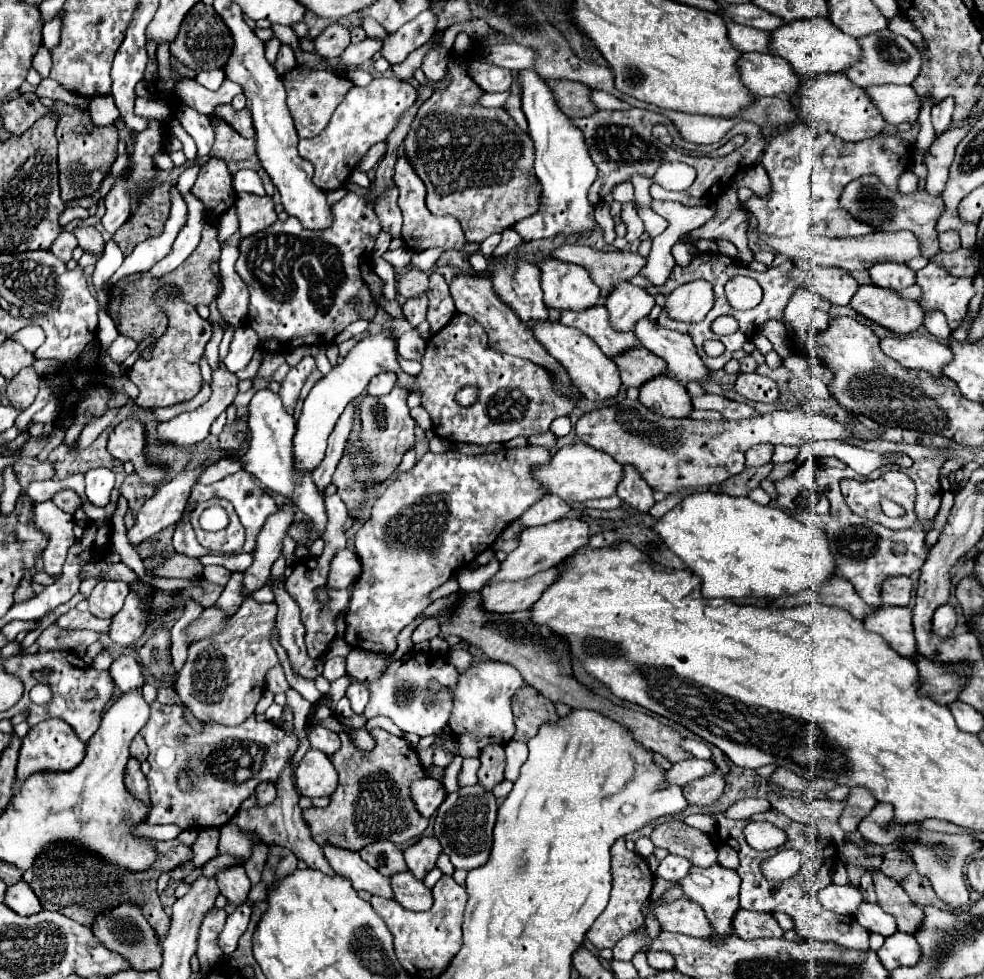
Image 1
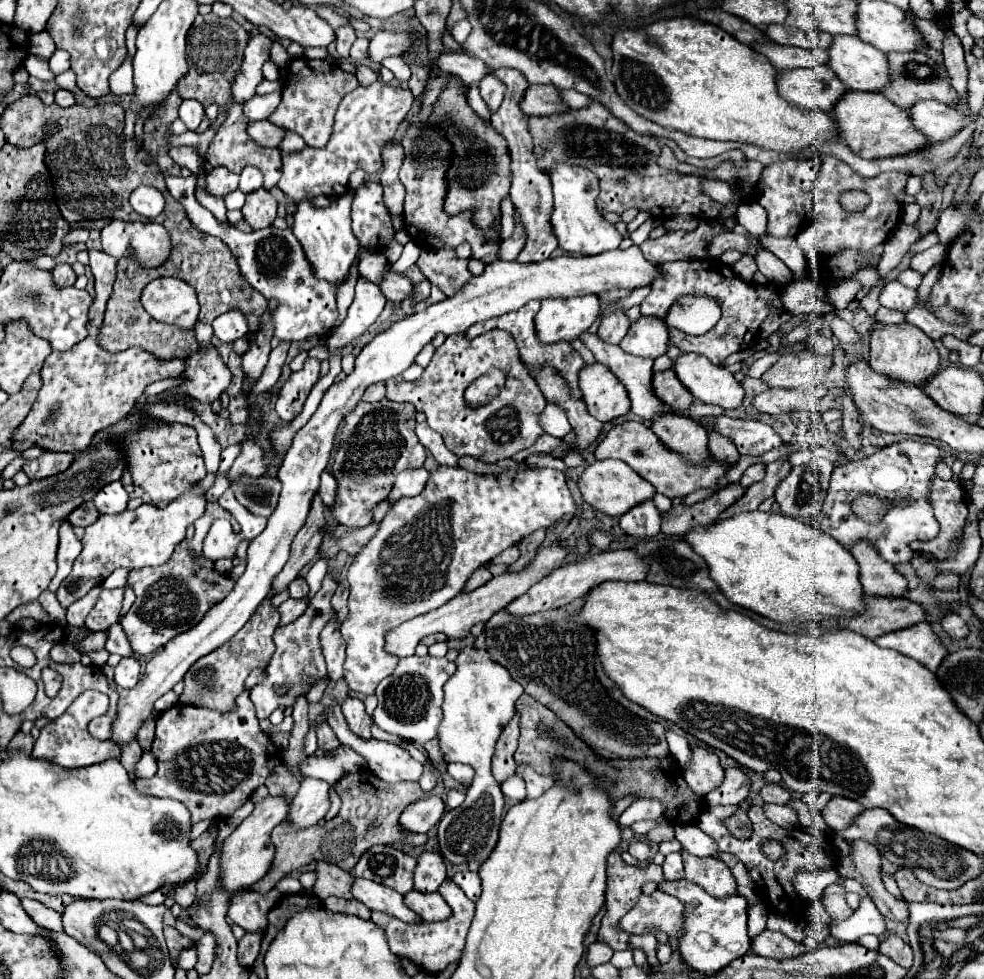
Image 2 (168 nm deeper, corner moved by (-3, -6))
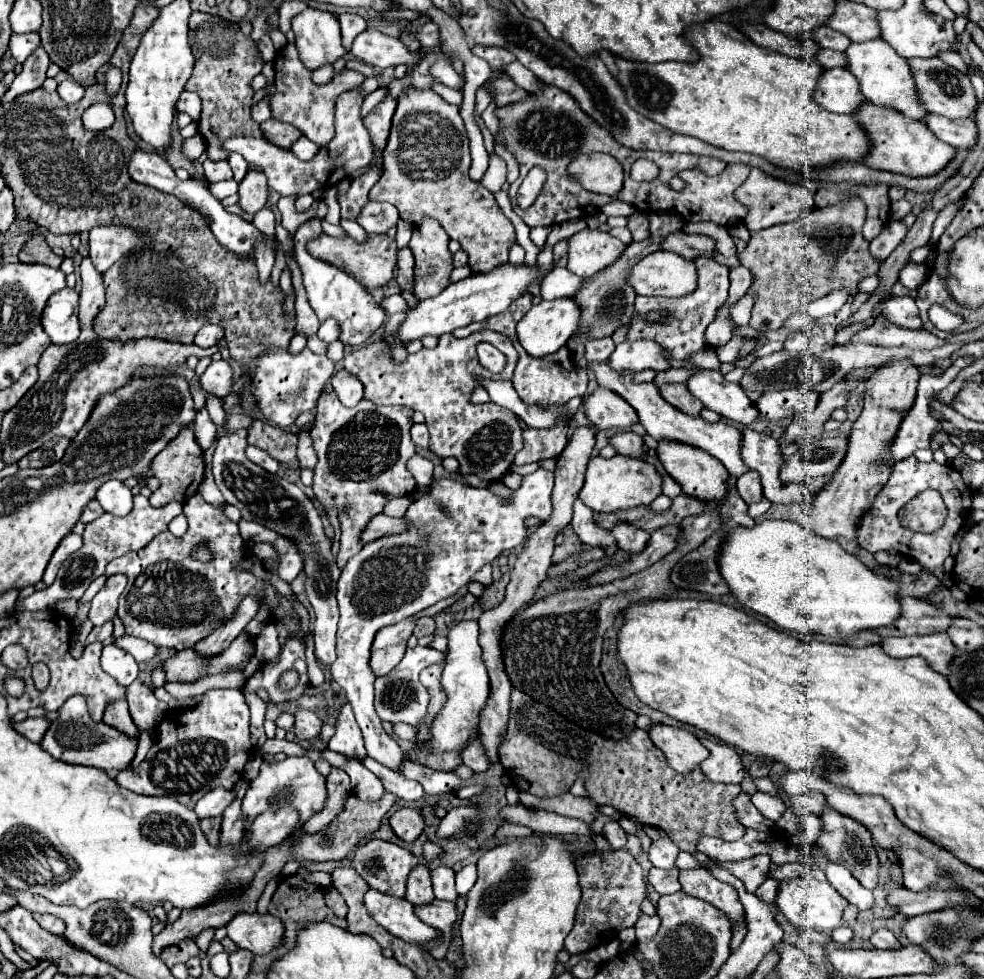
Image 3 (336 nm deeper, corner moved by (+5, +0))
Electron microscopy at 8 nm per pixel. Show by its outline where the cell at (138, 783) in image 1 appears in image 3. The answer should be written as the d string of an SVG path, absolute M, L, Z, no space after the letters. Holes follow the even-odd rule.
M121 699L121 701L113 701L105 707L105 713L103 713L103 721L107 725L113 725L115 729L121 729L133 737L139 735L139 729L133 725L133 719L129 717L129 711L127 711L127 701Z

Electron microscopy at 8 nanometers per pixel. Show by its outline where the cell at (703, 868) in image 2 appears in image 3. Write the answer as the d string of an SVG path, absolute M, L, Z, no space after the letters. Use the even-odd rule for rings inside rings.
M699 867L693 871L681 871L679 883L687 895L703 899L711 903L715 909L719 909L721 913L725 913L733 927L737 927L747 919L745 909L737 897L737 891L731 885L725 885L715 877L711 877L707 869Z

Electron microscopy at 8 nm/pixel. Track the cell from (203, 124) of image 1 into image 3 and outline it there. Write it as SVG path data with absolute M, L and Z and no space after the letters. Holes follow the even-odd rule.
M185 91L181 95L181 101L177 103L177 109L187 113L187 115L191 115L193 121L199 121L199 113L201 113L201 99L199 99L199 95L193 93L193 91Z

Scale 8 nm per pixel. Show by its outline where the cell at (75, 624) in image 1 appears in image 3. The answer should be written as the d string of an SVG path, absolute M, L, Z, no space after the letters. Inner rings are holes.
M121 637L121 639L115 639L115 643L125 649L127 653L131 653L135 657L137 663L145 663L145 661L151 661L155 655L157 655L157 647L145 639L139 639L139 637Z

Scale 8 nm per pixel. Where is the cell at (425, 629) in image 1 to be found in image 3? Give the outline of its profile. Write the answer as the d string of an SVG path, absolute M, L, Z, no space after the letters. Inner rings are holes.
M421 617L417 623L415 623L415 631L413 635L415 637L425 637L425 635L433 635L435 631L435 621L431 617Z

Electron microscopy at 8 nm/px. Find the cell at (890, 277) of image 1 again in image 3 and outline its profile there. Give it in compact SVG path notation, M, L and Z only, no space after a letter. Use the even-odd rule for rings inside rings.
M889 297L883 305L883 313L887 321L899 325L903 329L923 329L923 321L919 317L919 309L915 299L911 297Z

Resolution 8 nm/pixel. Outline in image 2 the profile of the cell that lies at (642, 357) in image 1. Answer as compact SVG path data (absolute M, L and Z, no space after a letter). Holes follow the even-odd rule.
M673 369L653 373L651 385L653 385L655 395L663 403L667 403L669 407L673 407L673 409L685 411L693 403L693 395L689 395L689 391L685 391L685 387L681 385L681 381L677 379L677 375L675 375Z

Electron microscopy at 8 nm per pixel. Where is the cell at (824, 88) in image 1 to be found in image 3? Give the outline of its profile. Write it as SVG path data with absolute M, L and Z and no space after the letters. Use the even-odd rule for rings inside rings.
M863 103L853 117L865 127L873 147L865 159L865 165L879 171L899 173L907 177L931 177L941 173L957 155L957 149L939 141L927 125L917 125L917 121L905 121L901 113L893 113L891 109L877 109L877 105Z

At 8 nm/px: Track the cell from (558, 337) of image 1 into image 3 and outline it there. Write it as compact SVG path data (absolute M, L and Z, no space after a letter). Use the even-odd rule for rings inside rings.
M599 387L593 395L583 399L587 419L597 429L615 429L615 431L627 431L635 423L639 423L639 417L635 409L617 397L617 393Z

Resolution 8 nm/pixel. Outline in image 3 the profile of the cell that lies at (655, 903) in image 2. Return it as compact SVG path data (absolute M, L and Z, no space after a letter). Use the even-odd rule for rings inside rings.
M623 849L595 853L575 859L581 887L581 901L575 915L575 925L565 939L565 949L571 955L583 955L607 943L609 937L615 937L621 929L633 927L641 915L641 901L647 895L643 883L643 869L637 861Z

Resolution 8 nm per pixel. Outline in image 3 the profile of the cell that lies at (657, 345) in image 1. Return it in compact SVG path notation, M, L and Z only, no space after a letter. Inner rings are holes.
M713 369L697 371L687 381L687 387L691 395L697 397L707 409L717 411L721 417L729 421L751 425L759 417L757 407L745 395L745 391L737 383L725 381L719 371Z

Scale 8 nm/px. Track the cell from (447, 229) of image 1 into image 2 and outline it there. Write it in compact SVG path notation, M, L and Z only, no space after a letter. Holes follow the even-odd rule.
M417 123L411 125L403 137L403 149L405 149L405 159L403 167L399 171L399 179L407 189L405 195L405 231L409 237L415 241L415 245L431 251L431 249L455 249L461 243L469 243L473 251L473 259L479 259L483 263L493 263L497 259L497 249L499 243L489 241L473 223L469 221L467 215L457 215L449 217L443 211L443 199L445 199L445 163L449 163L449 143L437 135L437 131L429 131L429 127Z

